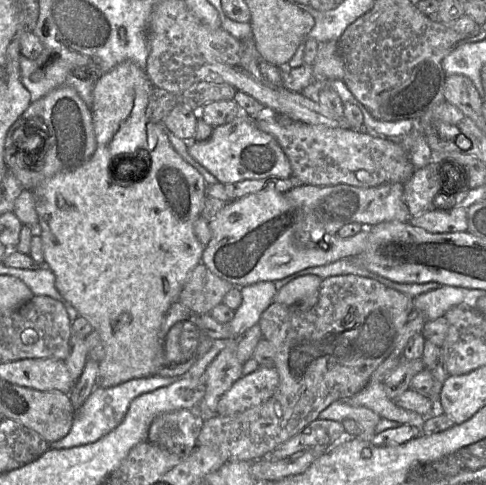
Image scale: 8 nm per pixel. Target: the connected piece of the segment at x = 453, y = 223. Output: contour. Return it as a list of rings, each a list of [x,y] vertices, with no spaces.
[[[463,205],[448,210],[429,210],[410,217],[410,224],[431,233],[467,231],[467,210]]]

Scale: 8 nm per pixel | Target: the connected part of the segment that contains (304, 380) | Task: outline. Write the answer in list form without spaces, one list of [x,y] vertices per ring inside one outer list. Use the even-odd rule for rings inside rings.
[[[341,275],[332,276],[322,279],[322,283],[319,289],[319,298],[317,303],[312,307],[301,307],[298,305],[288,306],[273,301],[269,307],[264,311],[260,320],[259,326],[261,328],[262,336],[266,338],[273,346],[275,351],[275,368],[279,375],[279,385],[274,394],[265,402],[249,408],[243,412],[231,415],[231,416],[218,416],[215,415],[211,418],[204,420],[202,429],[198,436],[198,446],[207,446],[212,449],[220,450],[222,454],[226,454],[228,461],[255,461],[270,455],[270,452],[276,448],[279,444],[290,439],[294,435],[298,434],[312,421],[318,419],[320,412],[327,408],[335,401],[346,399],[359,391],[361,391],[370,381],[373,372],[377,367],[390,356],[393,352],[397,336],[404,326],[410,312],[414,309],[413,298],[409,295],[387,287],[386,285],[358,275]],[[339,304],[347,304],[351,308],[345,316],[345,324],[341,325],[334,320],[334,310]]]

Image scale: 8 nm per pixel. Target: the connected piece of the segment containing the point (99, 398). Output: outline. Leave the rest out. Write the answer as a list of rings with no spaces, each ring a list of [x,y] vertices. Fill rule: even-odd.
[[[152,376],[149,378],[131,379],[122,384],[109,388],[96,386],[85,403],[76,411],[73,425],[69,433],[64,438],[49,443],[49,446],[55,449],[62,449],[96,442],[111,432],[113,429],[115,429],[123,421],[130,403],[136,397],[145,393],[152,392],[156,389],[169,386],[182,378],[185,377]]]

